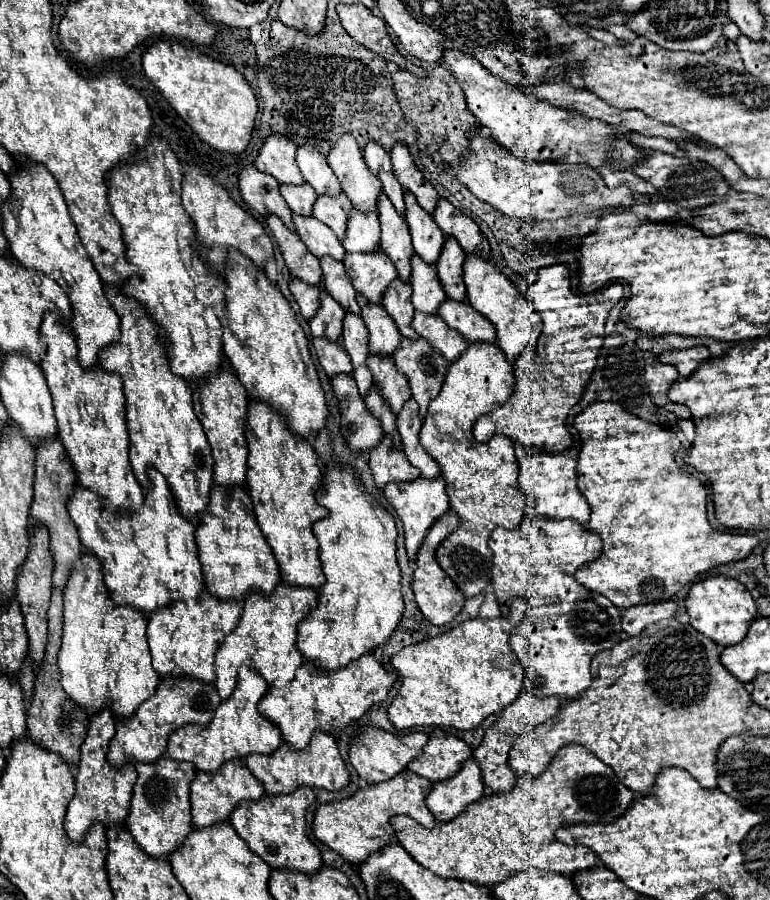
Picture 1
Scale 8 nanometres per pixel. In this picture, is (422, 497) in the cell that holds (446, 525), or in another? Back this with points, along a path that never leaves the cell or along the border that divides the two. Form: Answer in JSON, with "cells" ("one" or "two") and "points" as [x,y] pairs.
{"cells":"two","points":[[413,563],[416,561],[419,547],[423,544],[429,529],[433,527],[435,521],[446,516],[450,510]]}

